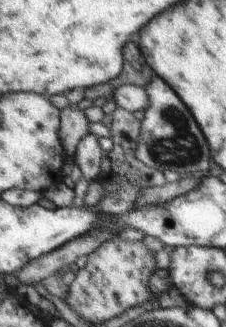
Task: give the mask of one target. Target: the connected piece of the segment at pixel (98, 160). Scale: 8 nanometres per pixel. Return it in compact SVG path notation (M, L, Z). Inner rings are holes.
M90 132L86 134L78 142L74 158L82 171L83 179L89 183L96 180L96 177L101 173L104 161L104 151L99 144L99 138Z

